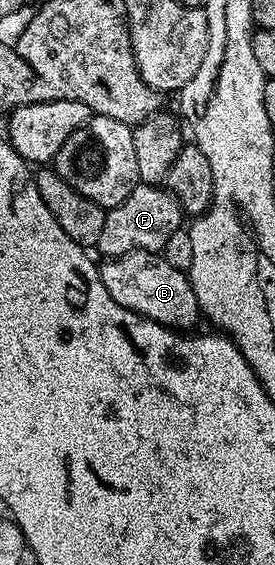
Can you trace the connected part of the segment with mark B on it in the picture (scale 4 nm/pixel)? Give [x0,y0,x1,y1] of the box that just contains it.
[100,252,202,330]

